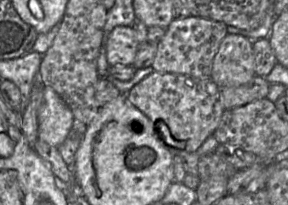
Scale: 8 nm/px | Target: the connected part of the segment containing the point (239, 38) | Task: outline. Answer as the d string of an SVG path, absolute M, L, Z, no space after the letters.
M227 34L213 59L210 78L223 88L244 85L255 75L253 42L242 35Z

